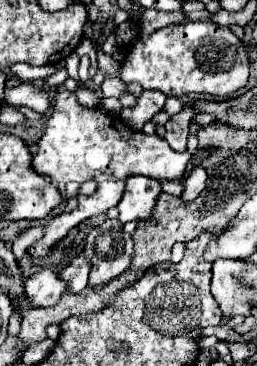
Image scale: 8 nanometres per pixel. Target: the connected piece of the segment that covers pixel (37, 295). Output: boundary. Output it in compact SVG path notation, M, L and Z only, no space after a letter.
M42 269L26 279L24 293L30 307L52 307L64 293L64 281L50 269Z

